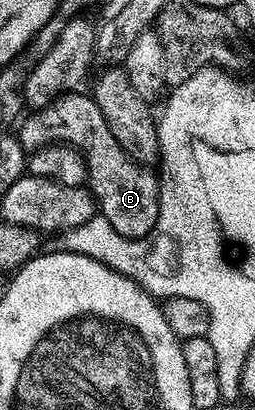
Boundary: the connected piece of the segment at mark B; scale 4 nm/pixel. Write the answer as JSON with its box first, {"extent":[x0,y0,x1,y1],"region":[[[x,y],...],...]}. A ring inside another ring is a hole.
{"extent":[19,94,161,239],"region":[[[81,94],[60,95],[46,107],[30,110],[19,123],[21,148],[27,153],[34,153],[50,143],[63,143],[80,149],[88,166],[88,190],[93,192],[105,222],[123,237],[145,239],[152,231],[156,231],[157,218],[161,212],[158,176],[153,176],[143,167],[137,168],[136,161],[132,159],[134,156],[120,147],[119,141],[108,128],[94,96]]]}

